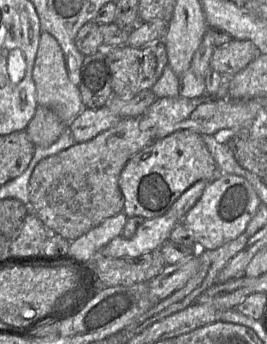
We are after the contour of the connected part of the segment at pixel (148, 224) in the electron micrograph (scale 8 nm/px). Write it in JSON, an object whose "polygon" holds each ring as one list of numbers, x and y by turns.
{"polygon":[[176,214,145,219,132,238,117,236,100,250,99,257,134,258,159,250,162,244,169,241,171,231,176,225,181,224,181,221,182,218]]}

